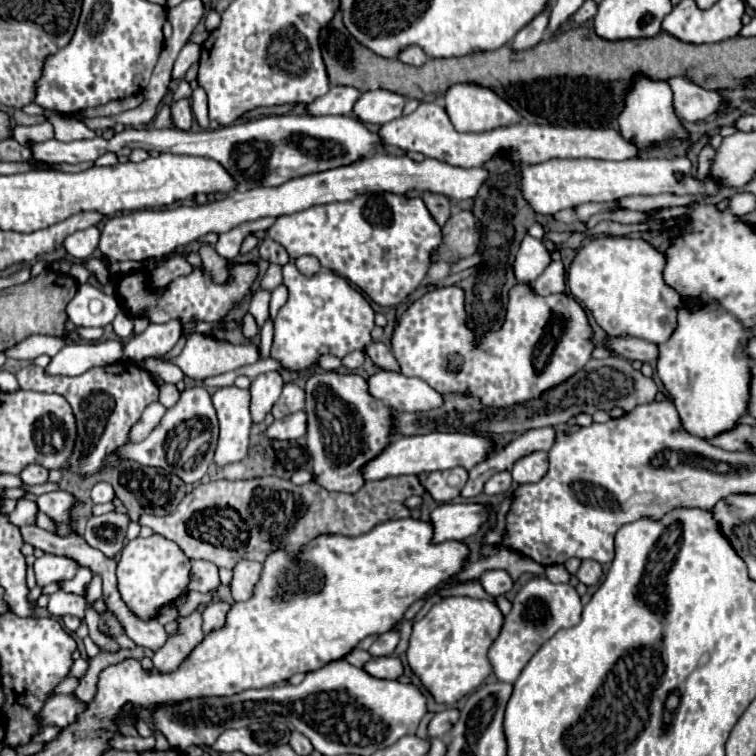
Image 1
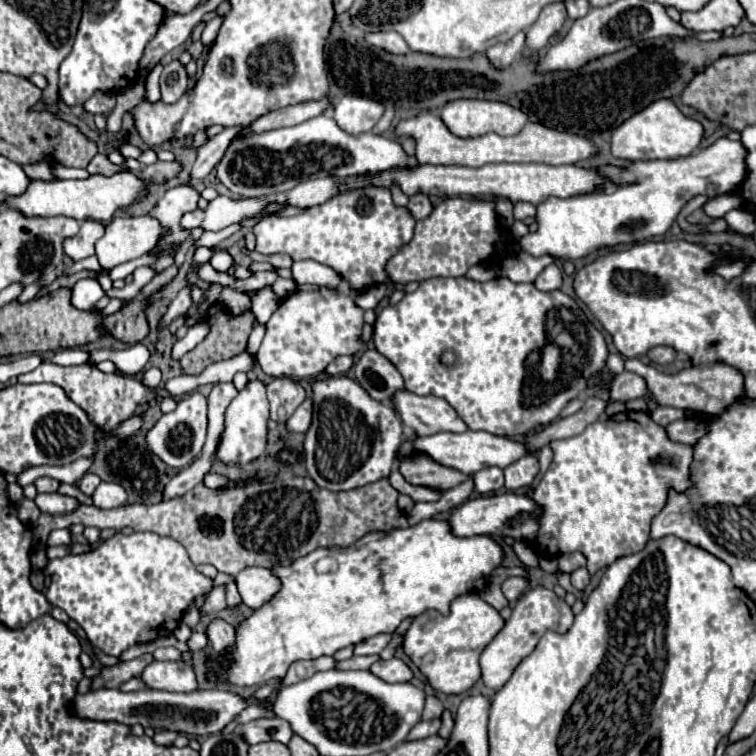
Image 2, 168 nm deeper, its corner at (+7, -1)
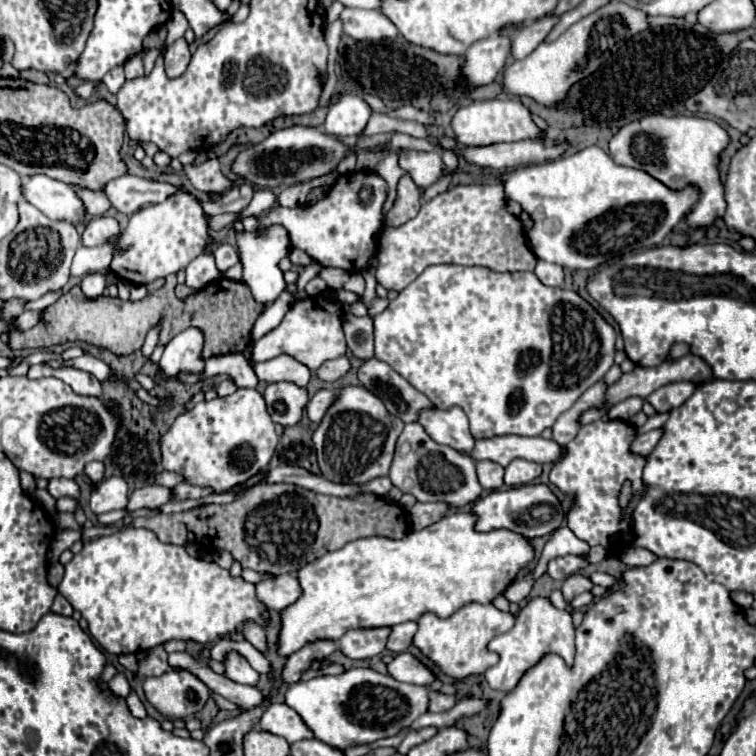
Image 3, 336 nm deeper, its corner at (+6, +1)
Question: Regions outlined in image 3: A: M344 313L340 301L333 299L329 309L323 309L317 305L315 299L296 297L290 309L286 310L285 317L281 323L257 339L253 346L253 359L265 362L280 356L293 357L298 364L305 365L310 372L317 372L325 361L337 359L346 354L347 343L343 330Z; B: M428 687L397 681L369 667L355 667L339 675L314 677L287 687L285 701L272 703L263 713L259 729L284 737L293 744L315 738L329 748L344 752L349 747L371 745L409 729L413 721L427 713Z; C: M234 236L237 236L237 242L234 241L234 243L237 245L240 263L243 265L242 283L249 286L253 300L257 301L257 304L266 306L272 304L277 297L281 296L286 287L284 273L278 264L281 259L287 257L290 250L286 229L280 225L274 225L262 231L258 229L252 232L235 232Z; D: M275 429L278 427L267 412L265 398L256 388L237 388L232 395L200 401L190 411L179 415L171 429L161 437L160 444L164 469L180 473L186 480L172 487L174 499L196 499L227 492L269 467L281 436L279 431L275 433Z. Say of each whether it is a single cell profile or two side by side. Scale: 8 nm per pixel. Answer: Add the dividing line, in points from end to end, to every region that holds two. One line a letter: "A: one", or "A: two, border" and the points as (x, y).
A: one
B: two, border (283, 702), (295, 711), (313, 737)
C: one
D: two, border (185, 482), (210, 486), (216, 492)

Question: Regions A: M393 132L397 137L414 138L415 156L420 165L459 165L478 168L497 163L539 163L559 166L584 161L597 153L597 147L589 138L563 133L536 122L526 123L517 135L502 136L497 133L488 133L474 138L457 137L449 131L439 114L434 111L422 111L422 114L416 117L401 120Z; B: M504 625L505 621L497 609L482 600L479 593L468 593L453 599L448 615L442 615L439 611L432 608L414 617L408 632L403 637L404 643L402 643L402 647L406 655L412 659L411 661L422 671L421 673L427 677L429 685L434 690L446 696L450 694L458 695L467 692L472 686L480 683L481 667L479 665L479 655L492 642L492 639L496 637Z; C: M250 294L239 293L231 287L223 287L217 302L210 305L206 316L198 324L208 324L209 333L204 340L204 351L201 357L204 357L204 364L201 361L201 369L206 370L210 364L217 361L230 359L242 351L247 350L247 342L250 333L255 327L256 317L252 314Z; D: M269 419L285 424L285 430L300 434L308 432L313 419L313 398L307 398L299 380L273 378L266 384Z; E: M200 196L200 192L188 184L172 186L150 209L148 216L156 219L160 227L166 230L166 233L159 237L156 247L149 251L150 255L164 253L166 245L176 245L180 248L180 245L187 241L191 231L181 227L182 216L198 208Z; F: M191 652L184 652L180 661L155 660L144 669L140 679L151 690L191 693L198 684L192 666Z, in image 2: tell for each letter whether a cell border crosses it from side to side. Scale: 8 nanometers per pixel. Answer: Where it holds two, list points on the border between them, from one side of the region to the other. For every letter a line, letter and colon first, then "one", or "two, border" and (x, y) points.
A: one
B: one
C: two, border (216, 302), (220, 302), (233, 314), (250, 310)
D: two, border (306, 397), (285, 421), (285, 424)
E: one
F: one

